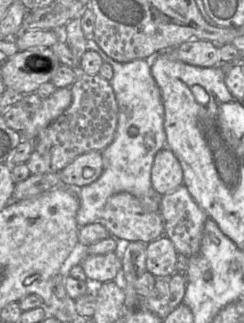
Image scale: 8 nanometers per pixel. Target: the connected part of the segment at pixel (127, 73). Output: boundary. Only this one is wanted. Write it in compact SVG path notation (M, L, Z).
M100 53L104 63L112 66L113 77L109 81L116 97L120 113L117 123L117 129L114 140L103 150L103 172L101 176L93 183L86 186L69 186L69 191L77 195L79 199L79 209L76 215L78 226L93 224L99 220L100 211L103 209L107 199L120 192L128 192L138 198L150 197L158 198L159 195L151 184L151 169L154 157L158 151L166 147L166 133L164 128L164 105L160 89L156 84L151 73L150 59L137 59L127 63L121 63L113 60L105 53Z

